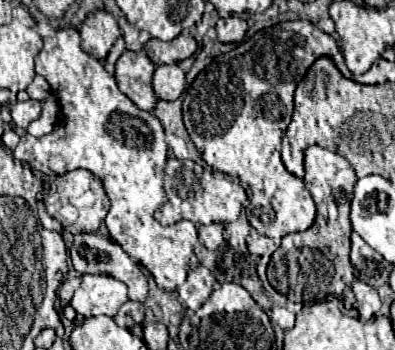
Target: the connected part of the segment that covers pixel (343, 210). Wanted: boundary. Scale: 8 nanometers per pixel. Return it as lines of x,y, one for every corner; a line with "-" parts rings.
310,146
306,150
304,158
306,166
306,176
304,184
310,190
318,214
314,224
306,232
296,232
286,235
280,247
272,254
268,271
268,282
278,290
280,294
288,292
288,260
286,260
287,249
298,248
298,264
306,276
306,286
304,286
304,296
310,302
324,300
328,294
336,294
342,297
346,309
351,309
355,302
354,294
351,290
352,280
354,280
354,268
350,261
350,200
352,200
352,190
358,180
356,172
348,164
346,158
338,156
336,152
330,152
320,146

